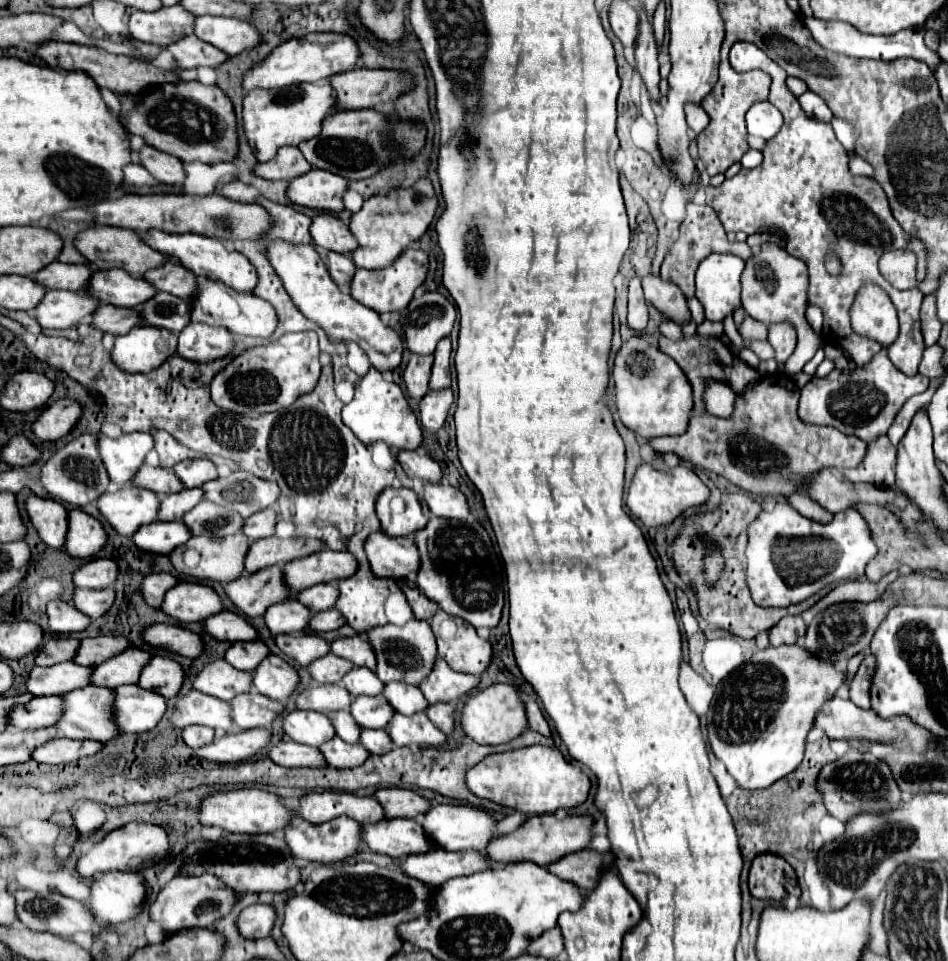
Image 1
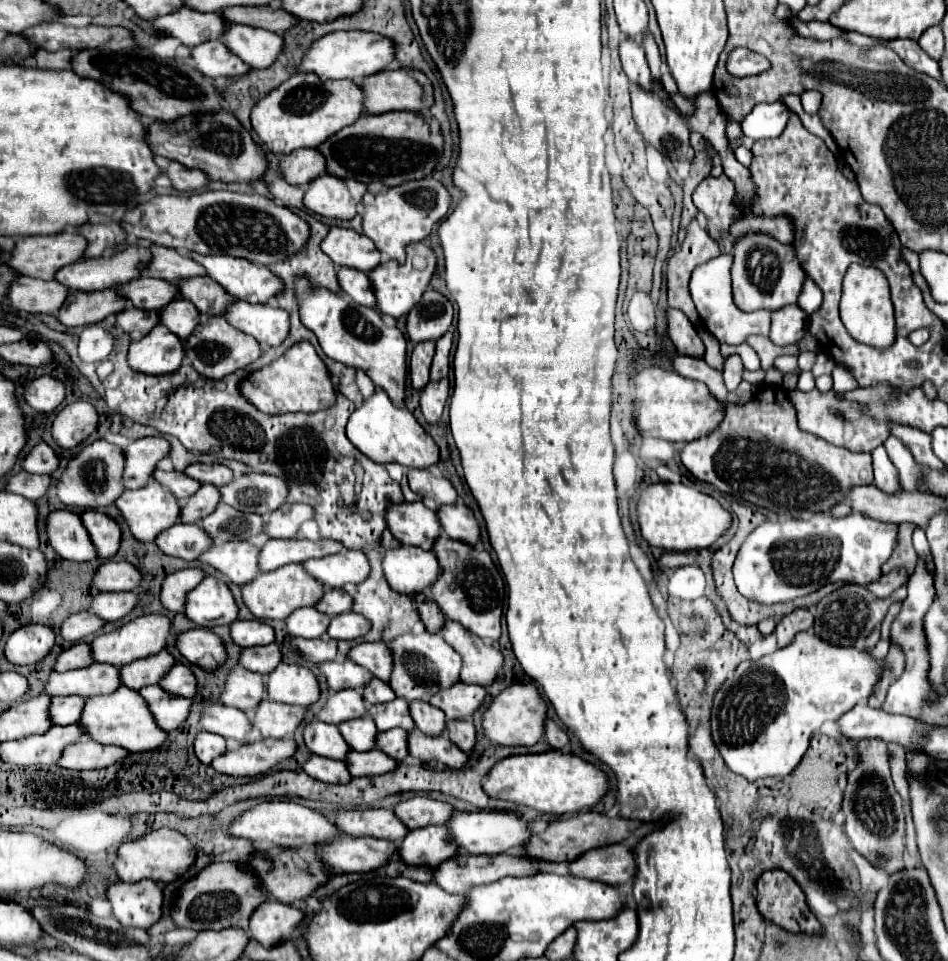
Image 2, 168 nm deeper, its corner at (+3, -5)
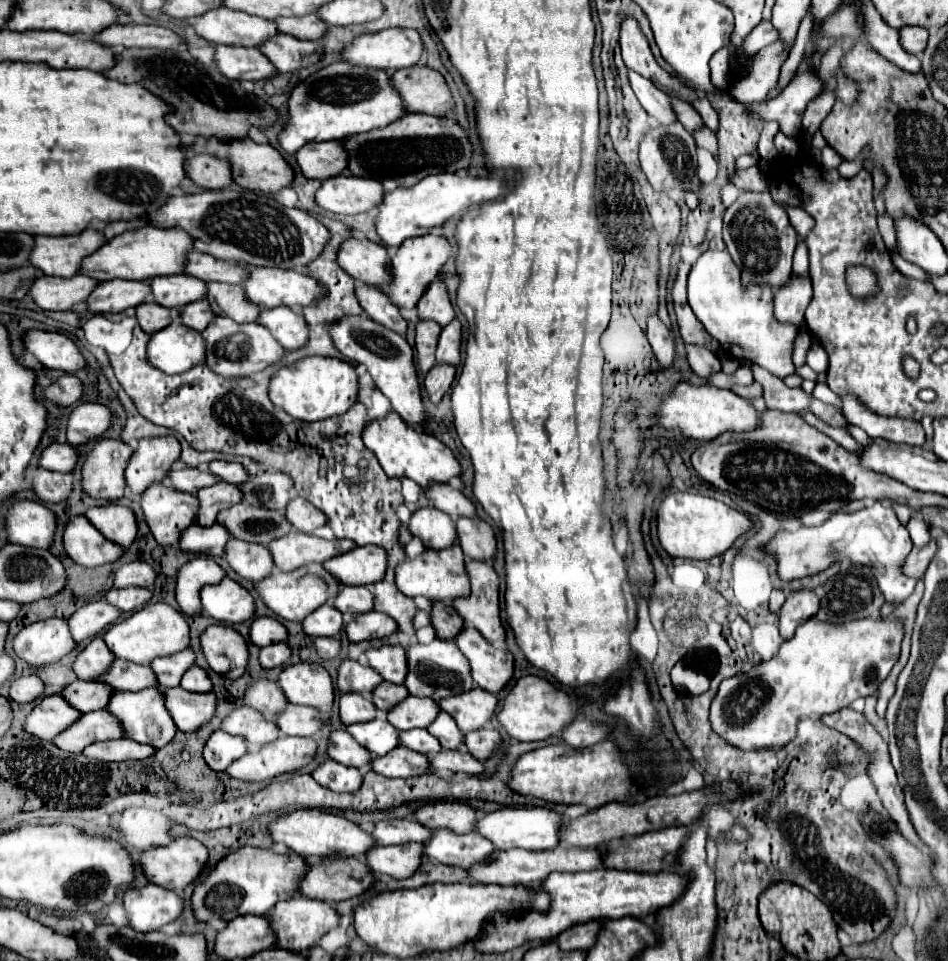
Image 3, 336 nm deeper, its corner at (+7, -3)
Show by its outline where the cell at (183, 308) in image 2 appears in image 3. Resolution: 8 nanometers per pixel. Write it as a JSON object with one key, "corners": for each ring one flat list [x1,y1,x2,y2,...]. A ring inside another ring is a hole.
{"corners":[[200,299,200,301,192,301,180,307,180,319,182,319,182,325,202,333,202,329,206,329,206,325,214,319,214,313,210,305,206,305,206,301]]}

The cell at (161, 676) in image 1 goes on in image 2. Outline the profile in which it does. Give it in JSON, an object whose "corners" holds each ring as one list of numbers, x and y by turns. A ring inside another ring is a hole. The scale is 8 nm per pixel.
{"corners":[[176,663,168,675,160,681,160,687,172,695,180,697,194,697,196,695,196,675,188,665]]}

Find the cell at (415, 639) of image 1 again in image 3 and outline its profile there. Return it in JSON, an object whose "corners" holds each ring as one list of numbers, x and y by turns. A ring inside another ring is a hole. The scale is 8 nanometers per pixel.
{"corners":[[434,639,428,645,416,643,406,649,406,659,408,659,408,673,404,687,408,689,410,695,414,697,428,697,432,701,464,693,472,687,472,677,470,677,470,667,466,665,466,659,462,653,458,653,458,647,452,641,442,641]]}

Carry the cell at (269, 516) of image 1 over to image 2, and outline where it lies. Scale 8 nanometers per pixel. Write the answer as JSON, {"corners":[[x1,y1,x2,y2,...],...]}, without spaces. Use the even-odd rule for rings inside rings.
{"corners":[[284,503,278,511,268,515,266,535,280,539,296,537,300,525,310,519,314,519,314,507,306,503]]}

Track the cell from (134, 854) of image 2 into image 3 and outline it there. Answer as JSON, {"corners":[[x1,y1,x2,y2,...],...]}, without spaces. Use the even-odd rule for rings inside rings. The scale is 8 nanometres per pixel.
{"corners":[[176,837,164,847,146,849,140,855,140,867,150,883,164,889,182,891,202,871,208,849,194,837]]}

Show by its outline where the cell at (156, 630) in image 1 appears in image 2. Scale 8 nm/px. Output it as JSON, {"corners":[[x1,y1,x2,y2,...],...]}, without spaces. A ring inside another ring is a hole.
{"corners":[[190,629,178,637,180,653,194,665,214,671,226,663,224,641,210,629]]}

